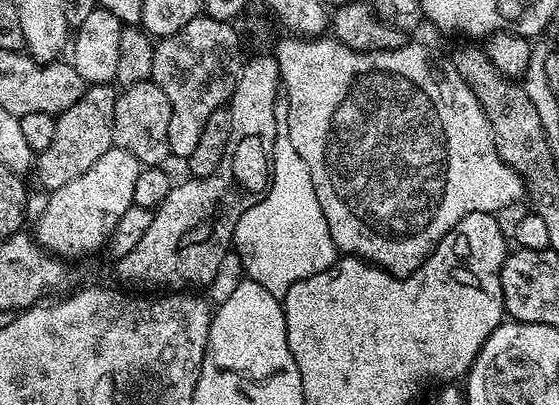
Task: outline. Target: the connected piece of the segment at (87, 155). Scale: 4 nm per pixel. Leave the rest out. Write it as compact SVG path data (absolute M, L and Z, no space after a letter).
M92 84L85 89L78 104L66 108L66 112L59 114L53 143L50 144L50 148L39 151L34 158L36 182L44 192L62 188L62 184L70 184L70 180L78 180L82 172L90 172L90 168L94 168L94 163L101 156L106 156L108 150L113 149L112 133L117 95L115 85Z

